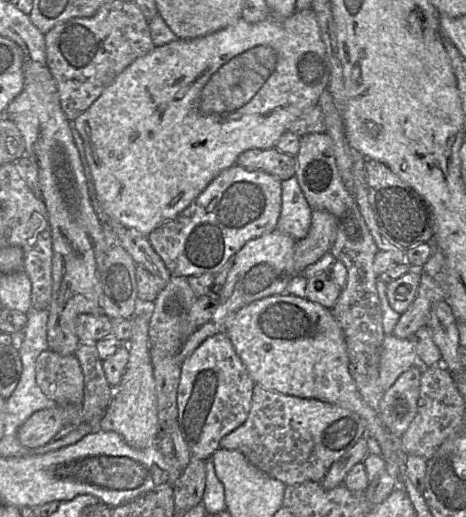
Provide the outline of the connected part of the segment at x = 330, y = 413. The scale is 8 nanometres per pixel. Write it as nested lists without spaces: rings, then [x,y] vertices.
[[[255,385],[246,421],[224,436],[219,448],[238,450],[260,471],[286,485],[295,485],[305,481],[321,482],[331,465],[366,436],[363,420],[347,408],[315,399],[283,395]]]

